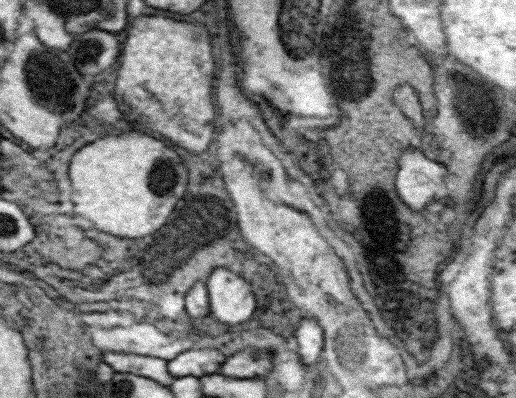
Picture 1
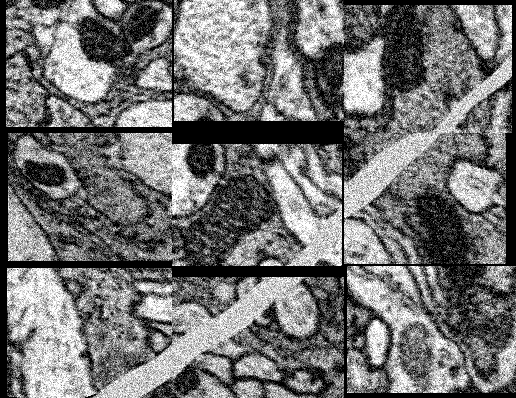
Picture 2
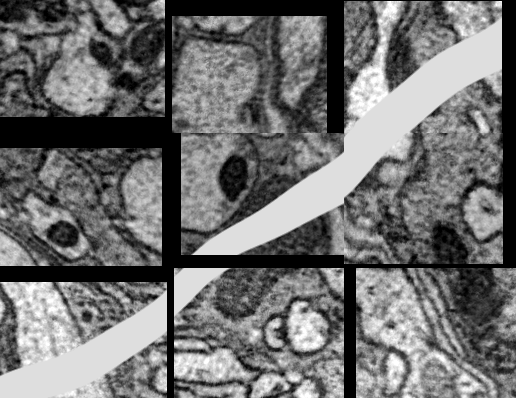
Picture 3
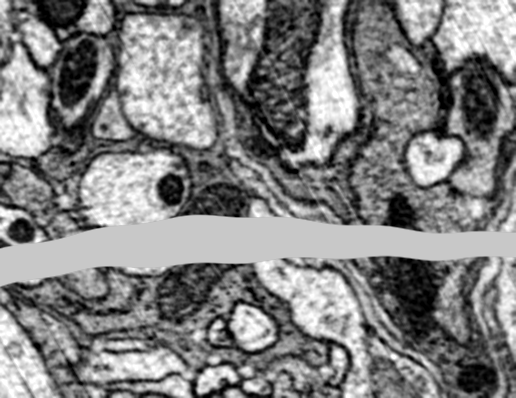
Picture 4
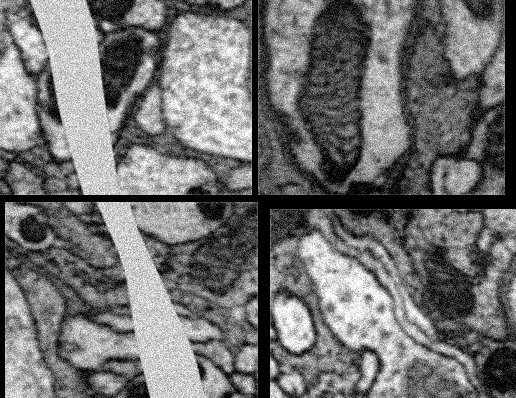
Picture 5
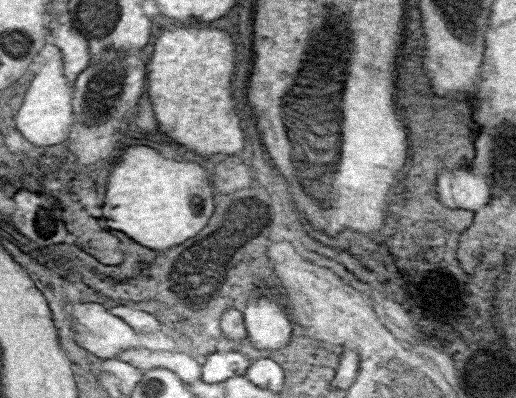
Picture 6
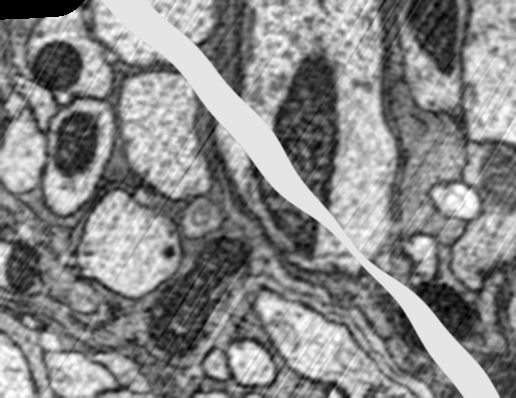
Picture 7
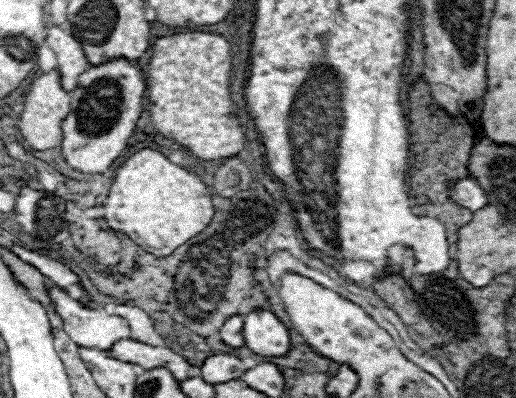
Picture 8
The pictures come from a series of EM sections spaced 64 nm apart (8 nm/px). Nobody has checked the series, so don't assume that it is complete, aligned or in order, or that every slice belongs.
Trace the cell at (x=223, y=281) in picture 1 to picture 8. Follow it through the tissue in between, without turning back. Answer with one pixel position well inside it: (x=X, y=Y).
(x=264, y=334)

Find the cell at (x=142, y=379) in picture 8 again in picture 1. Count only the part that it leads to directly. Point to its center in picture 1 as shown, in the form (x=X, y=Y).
(x=141, y=397)

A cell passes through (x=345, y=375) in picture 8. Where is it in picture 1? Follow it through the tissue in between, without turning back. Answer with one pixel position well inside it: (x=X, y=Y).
(x=309, y=334)

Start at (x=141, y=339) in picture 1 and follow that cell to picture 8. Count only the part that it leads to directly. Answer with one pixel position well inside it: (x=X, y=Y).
(x=89, y=326)

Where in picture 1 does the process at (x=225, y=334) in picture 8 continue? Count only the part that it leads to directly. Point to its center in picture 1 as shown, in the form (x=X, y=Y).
(x=198, y=305)

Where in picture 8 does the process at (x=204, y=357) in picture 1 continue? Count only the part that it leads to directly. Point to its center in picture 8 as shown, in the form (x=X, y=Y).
(x=218, y=367)

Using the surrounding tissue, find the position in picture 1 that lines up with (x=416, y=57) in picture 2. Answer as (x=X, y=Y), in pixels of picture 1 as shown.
(x=364, y=71)

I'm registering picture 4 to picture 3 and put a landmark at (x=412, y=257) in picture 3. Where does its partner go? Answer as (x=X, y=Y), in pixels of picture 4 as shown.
(x=358, y=210)

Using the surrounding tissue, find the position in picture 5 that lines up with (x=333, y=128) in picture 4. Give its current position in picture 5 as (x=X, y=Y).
(x=378, y=143)

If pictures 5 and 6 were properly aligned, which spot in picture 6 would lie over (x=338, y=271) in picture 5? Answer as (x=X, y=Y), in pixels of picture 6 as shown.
(x=315, y=271)

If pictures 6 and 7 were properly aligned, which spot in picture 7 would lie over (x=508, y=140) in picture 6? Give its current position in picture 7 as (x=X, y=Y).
(x=497, y=145)

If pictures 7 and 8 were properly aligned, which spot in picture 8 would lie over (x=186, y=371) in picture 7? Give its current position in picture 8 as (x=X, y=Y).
(x=203, y=331)

